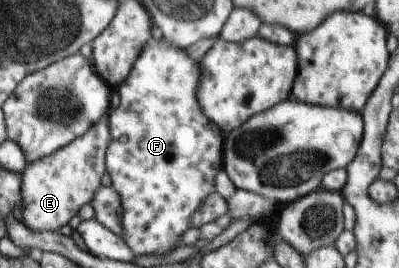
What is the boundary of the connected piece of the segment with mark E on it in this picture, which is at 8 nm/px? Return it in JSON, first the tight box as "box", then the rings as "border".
{"box":[21,113,110,232],"border":[[[109,113],[92,125],[87,133],[75,138],[51,155],[28,162],[21,173],[22,215],[26,228],[34,232],[59,232],[79,210],[93,201],[105,173],[105,152],[110,142]]]}

